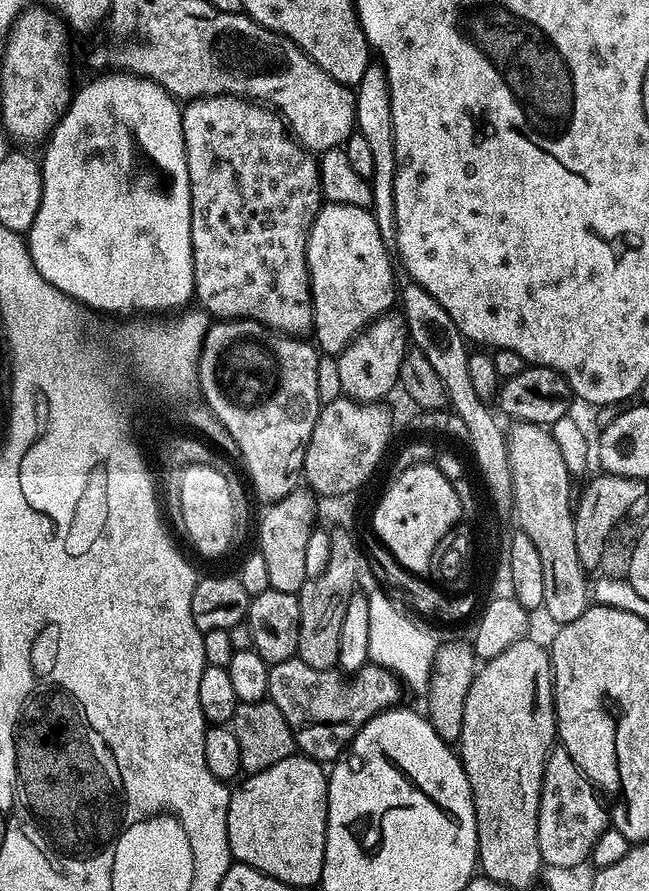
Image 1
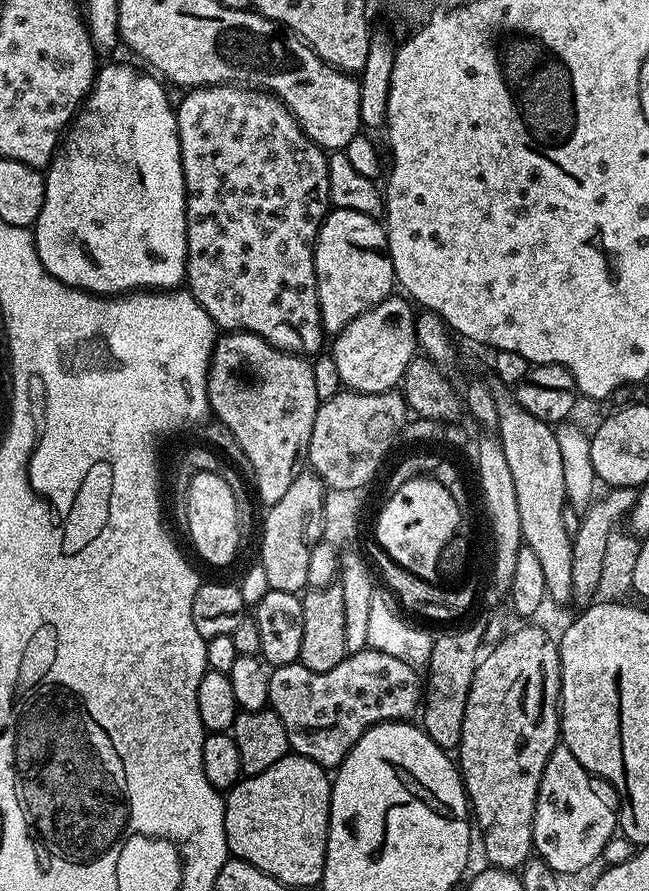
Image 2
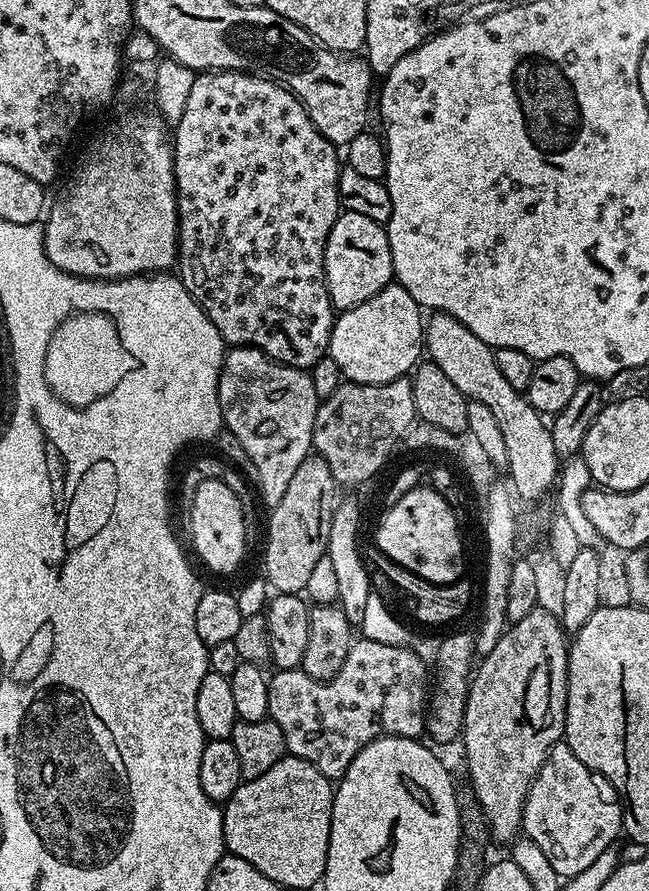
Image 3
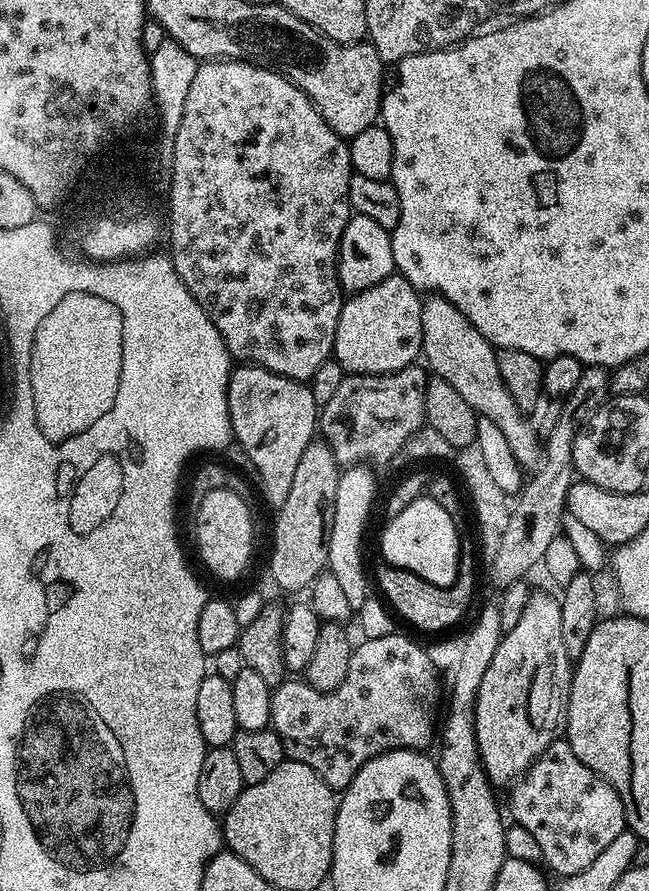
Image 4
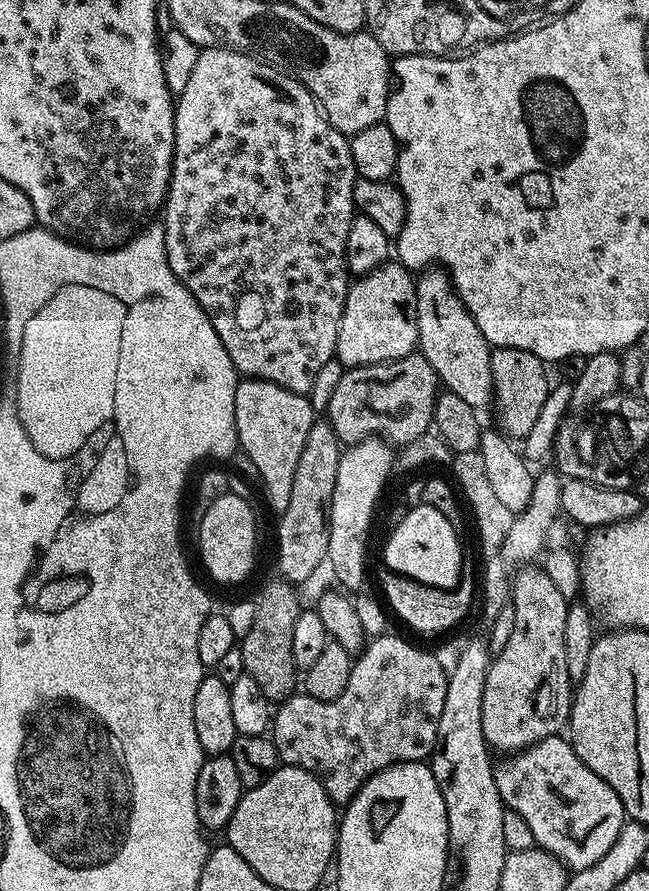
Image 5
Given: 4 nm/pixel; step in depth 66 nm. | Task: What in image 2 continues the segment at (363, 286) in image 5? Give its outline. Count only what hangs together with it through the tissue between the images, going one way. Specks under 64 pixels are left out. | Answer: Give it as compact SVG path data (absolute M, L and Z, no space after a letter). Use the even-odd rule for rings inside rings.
M399 295L389 296L350 322L350 326L346 326L333 339L336 341L332 348L330 344L330 355L334 358L334 366L338 366L338 378L345 389L366 394L393 391L403 381L406 366L417 359L417 313L412 312L413 305L403 295Z

